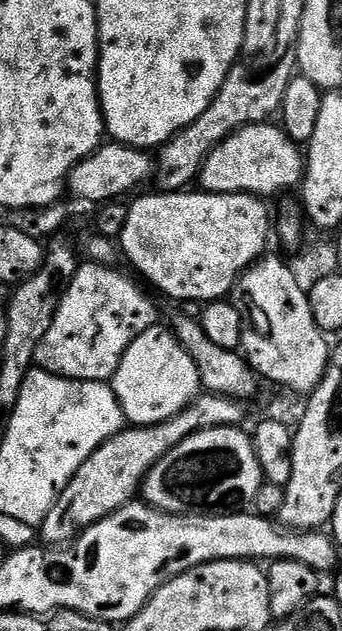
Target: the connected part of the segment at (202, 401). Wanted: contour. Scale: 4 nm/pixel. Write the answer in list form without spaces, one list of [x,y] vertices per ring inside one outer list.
[[[203,393],[194,399],[192,405],[172,416],[166,422],[155,426],[130,426],[112,436],[72,476],[68,488],[56,500],[40,527],[40,538],[46,544],[69,544],[75,542],[92,524],[115,514],[121,506],[129,506],[139,497],[146,473],[166,457],[167,452],[176,448],[197,430],[211,430],[221,426],[238,426],[246,410],[236,398],[225,398],[219,394]]]

